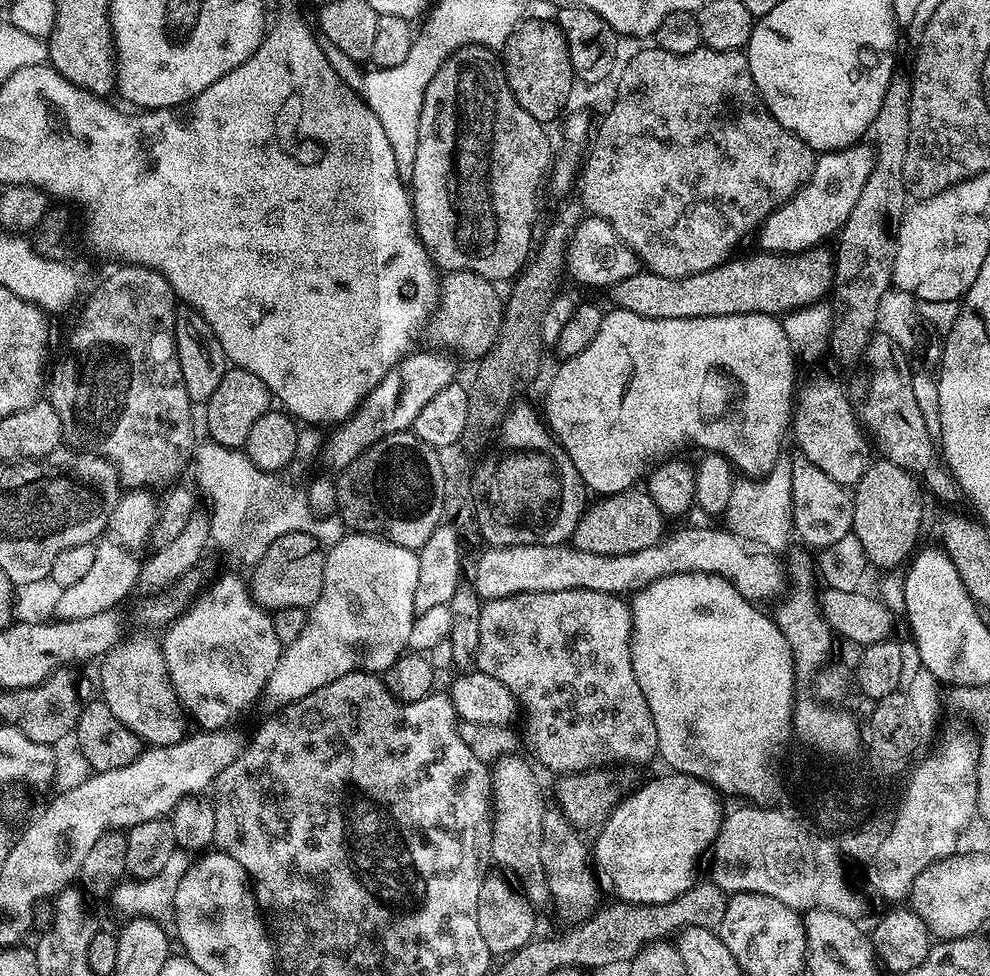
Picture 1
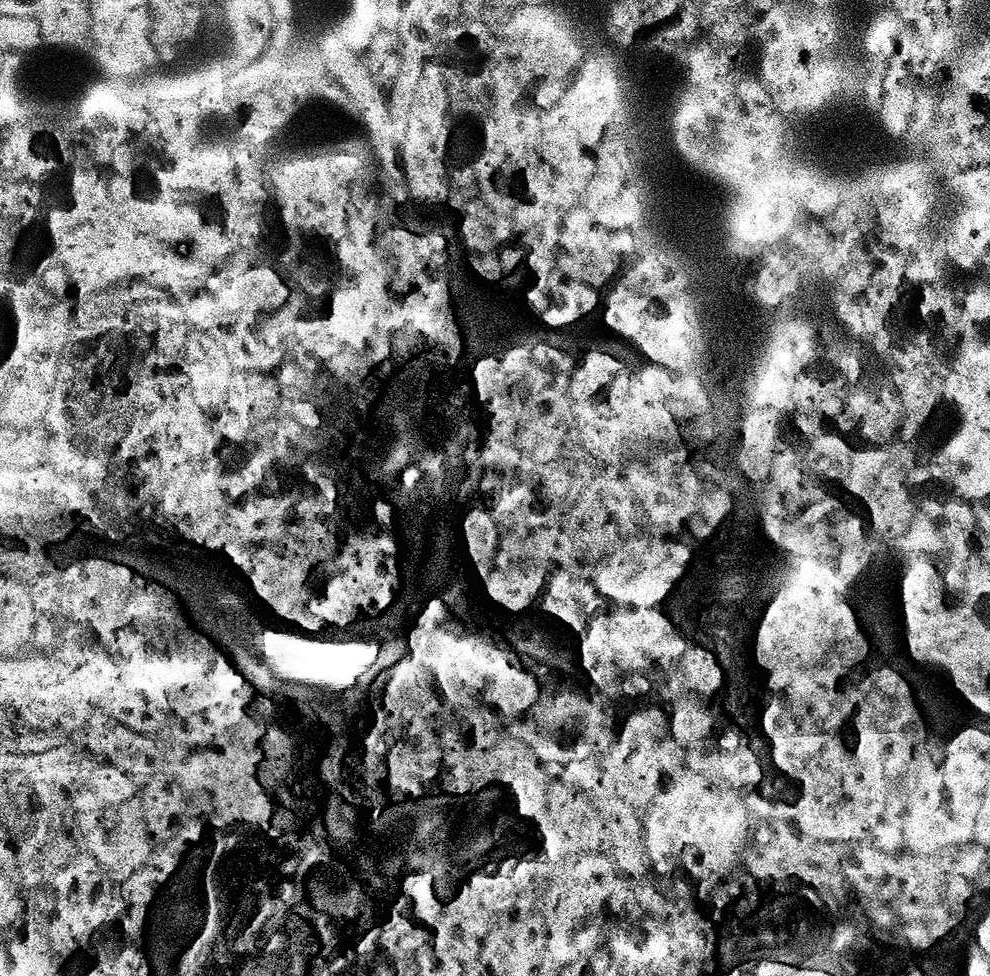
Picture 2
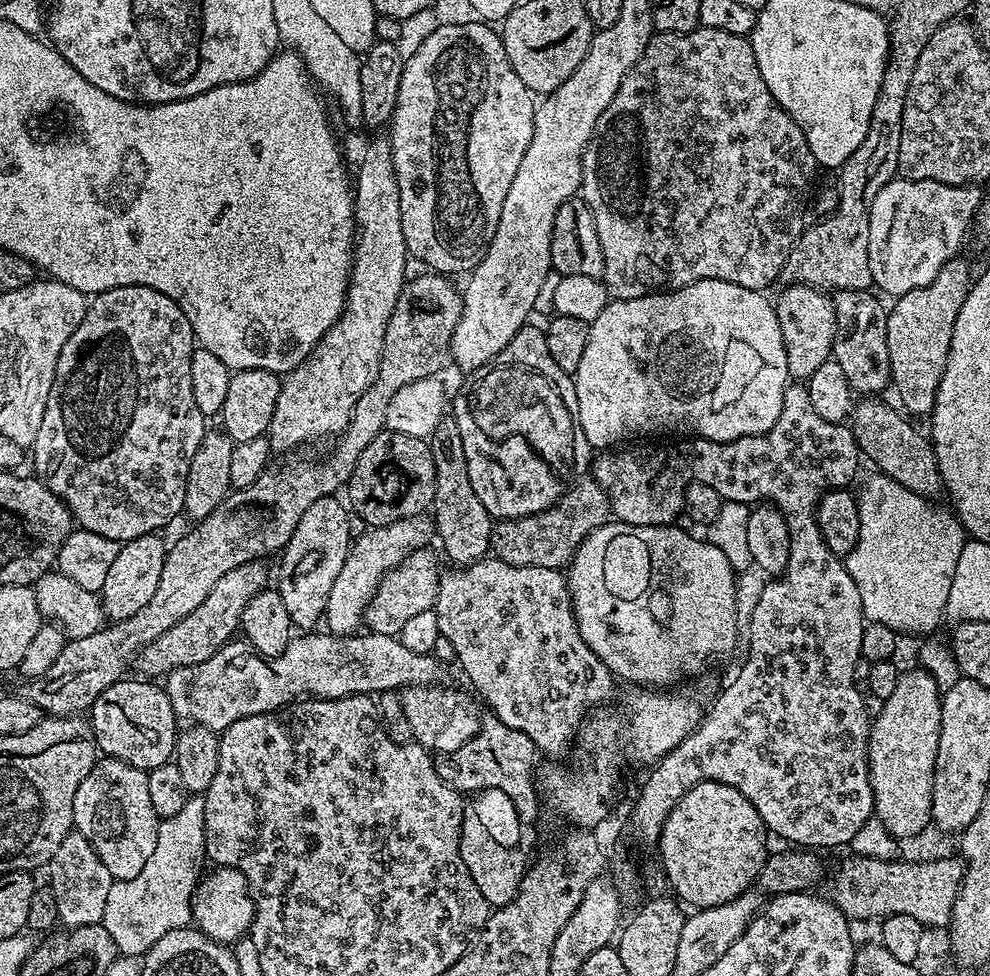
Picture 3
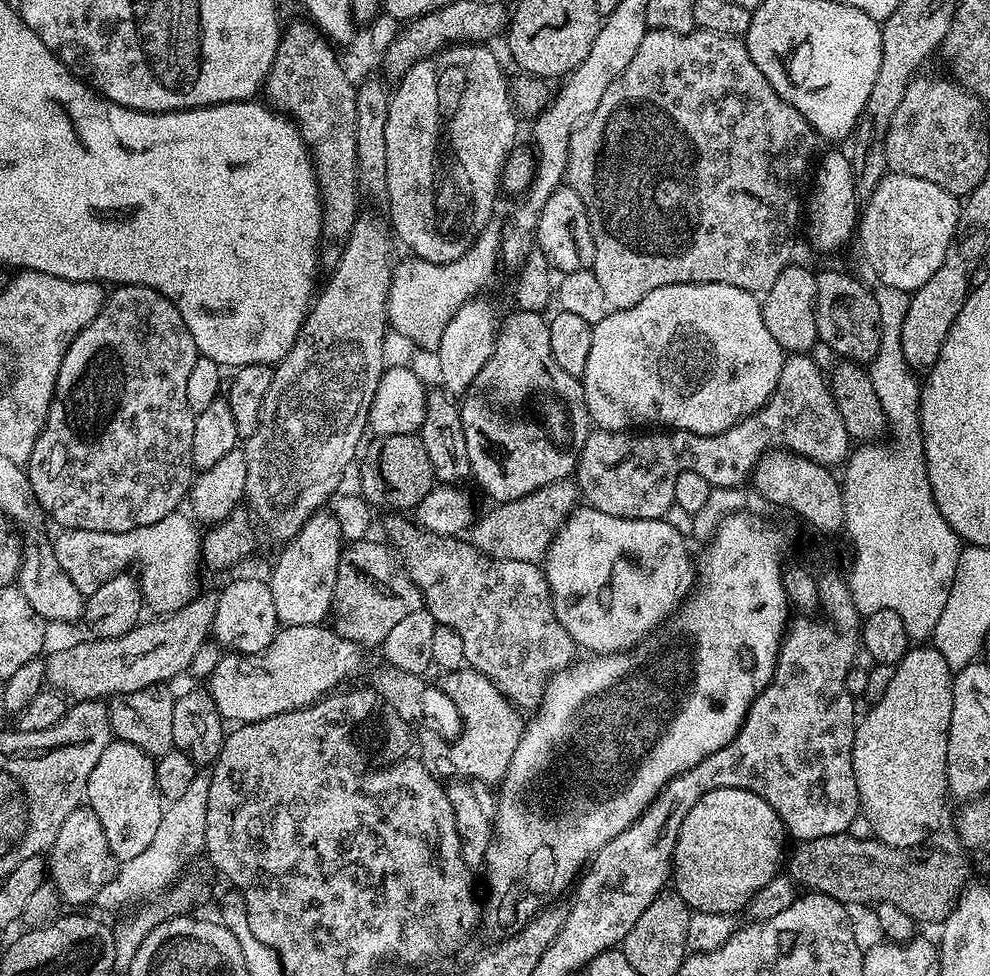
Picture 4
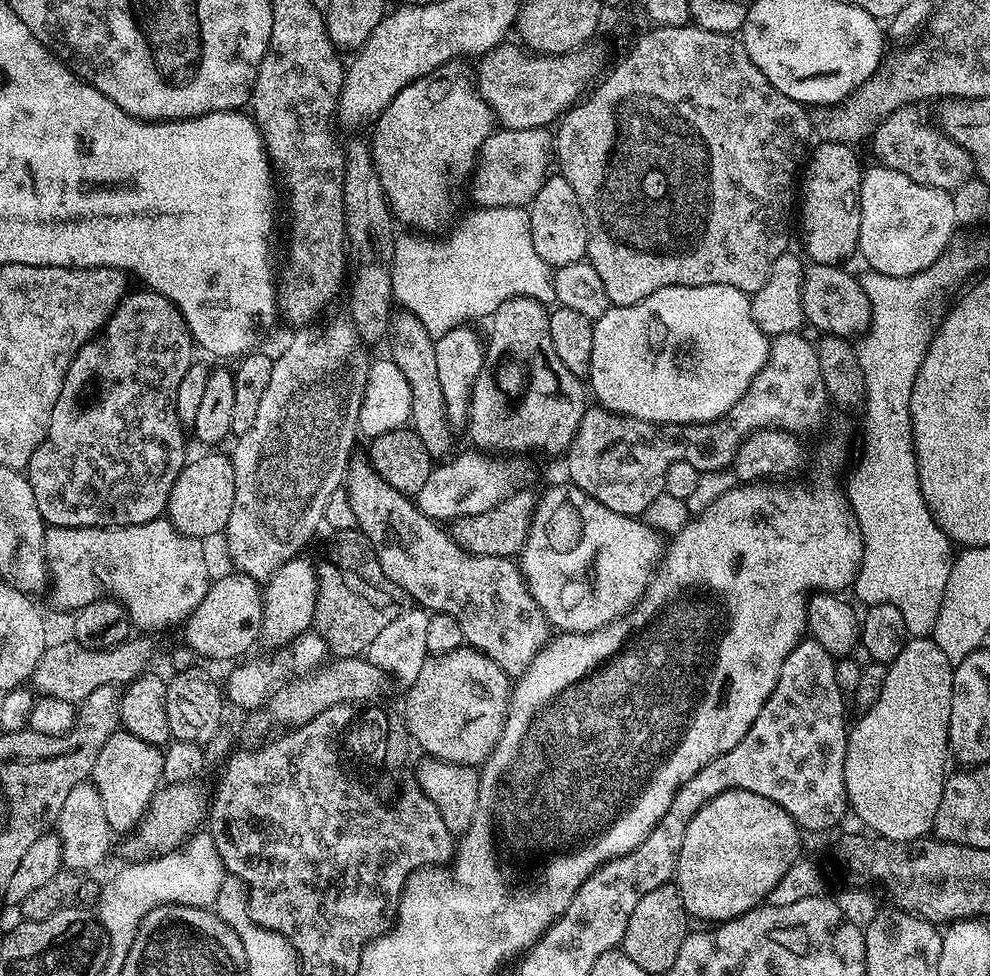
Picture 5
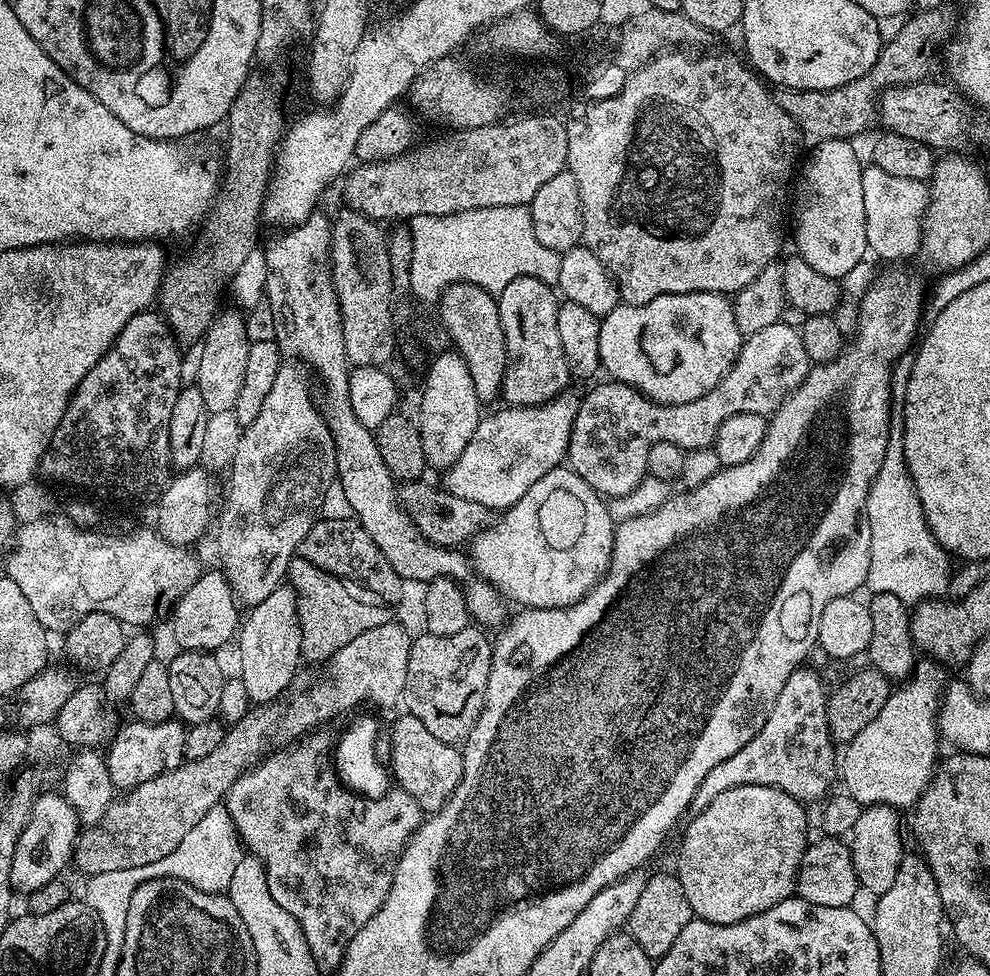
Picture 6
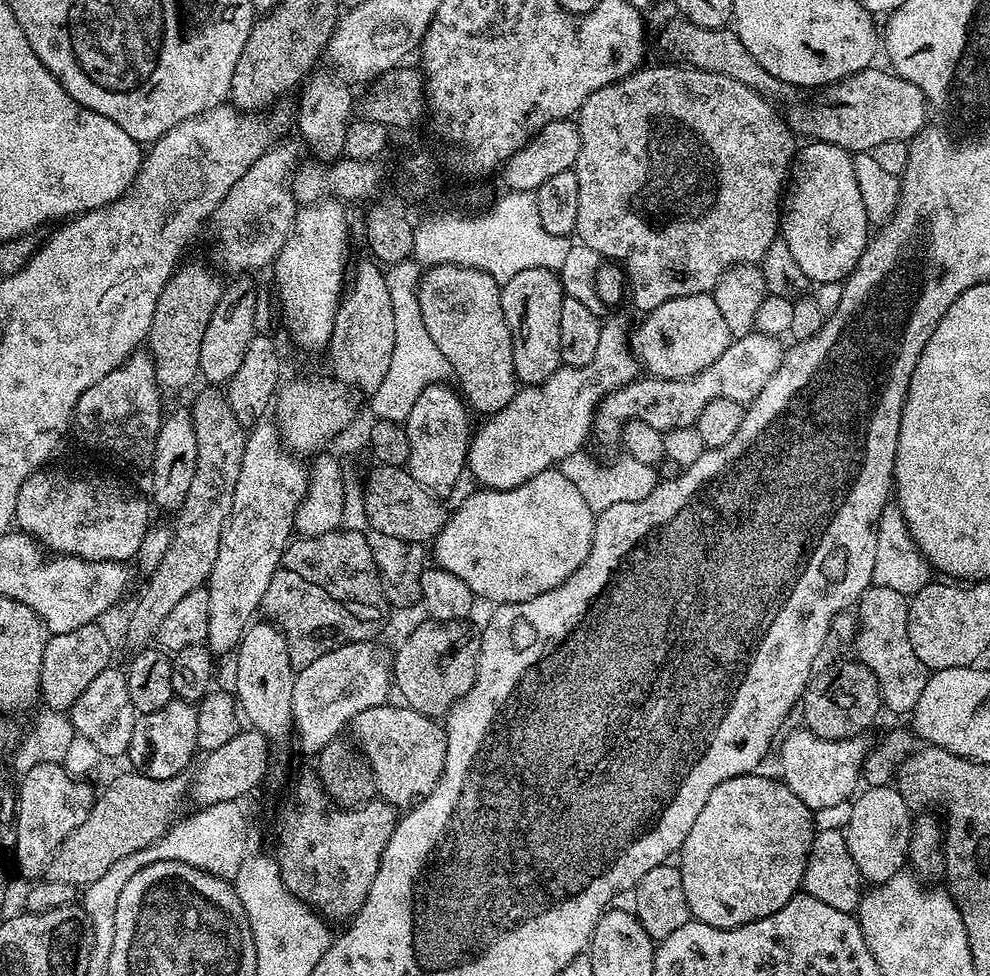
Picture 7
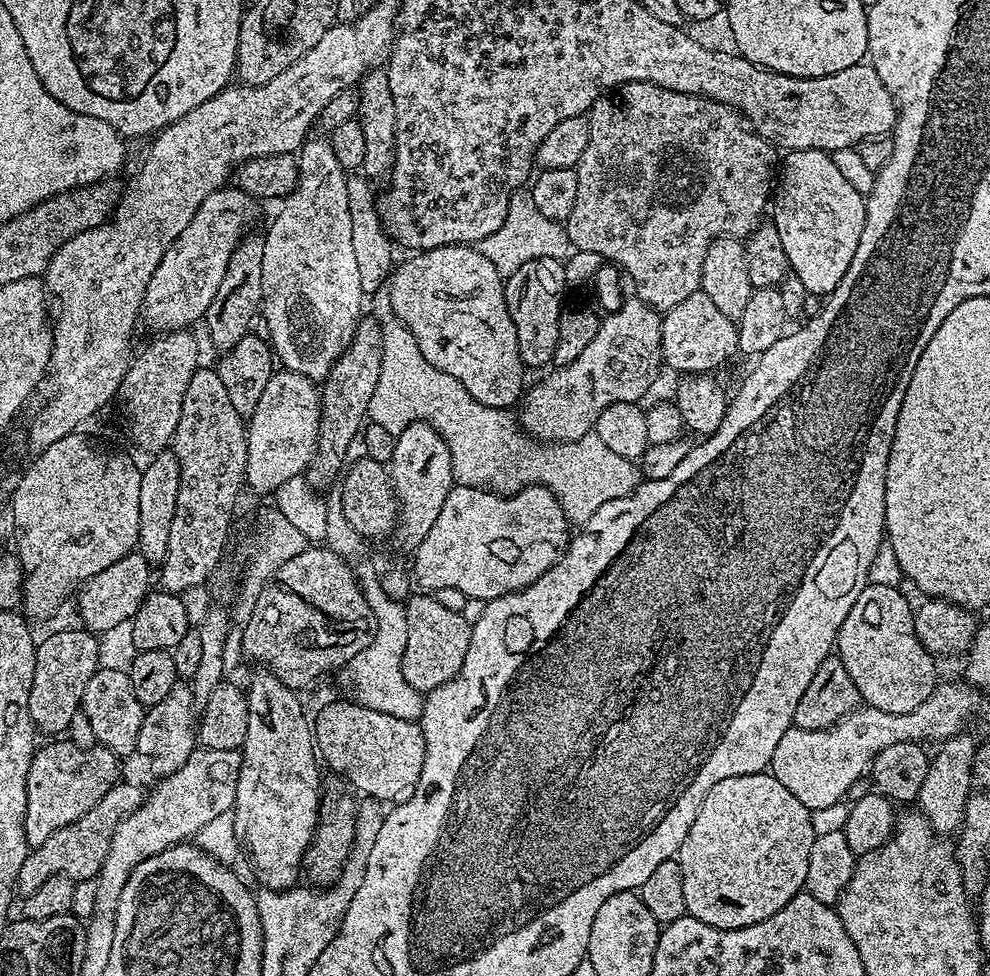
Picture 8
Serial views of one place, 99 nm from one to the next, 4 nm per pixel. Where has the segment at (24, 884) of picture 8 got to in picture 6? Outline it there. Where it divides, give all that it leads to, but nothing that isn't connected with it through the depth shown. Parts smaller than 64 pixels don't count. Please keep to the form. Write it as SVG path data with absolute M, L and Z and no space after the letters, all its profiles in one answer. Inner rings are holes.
M275 703L253 707L225 731L218 750L206 754L206 758L185 760L176 768L158 774L158 778L150 778L150 782L127 789L121 800L120 797L113 799L98 823L77 839L74 868L89 877L109 870L130 870L166 858L186 838L187 832L223 801L230 786L265 751L264 740L271 738L282 720L281 709L276 707Z

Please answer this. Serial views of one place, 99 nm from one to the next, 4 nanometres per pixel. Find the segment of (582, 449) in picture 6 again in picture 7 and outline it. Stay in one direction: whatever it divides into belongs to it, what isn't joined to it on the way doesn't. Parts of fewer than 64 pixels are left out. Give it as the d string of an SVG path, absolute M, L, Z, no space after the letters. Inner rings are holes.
M753 330L728 344L719 358L706 366L706 370L687 376L684 380L663 380L660 376L649 375L632 380L614 390L596 408L594 440L600 444L612 444L615 440L617 443L629 420L641 420L646 422L646 426L654 426L654 430L663 433L691 428L698 414L702 414L702 410L706 410L706 406L718 398L730 398L745 406L751 404L784 361L785 349L780 348L780 343L777 337Z

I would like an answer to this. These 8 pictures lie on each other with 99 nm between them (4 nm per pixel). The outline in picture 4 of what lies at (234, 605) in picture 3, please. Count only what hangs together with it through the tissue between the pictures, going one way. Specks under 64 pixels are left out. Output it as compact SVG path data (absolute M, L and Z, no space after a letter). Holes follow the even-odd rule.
M206 592L176 612L152 618L156 620L145 619L118 638L87 638L81 644L58 649L44 660L45 681L65 697L73 696L71 699L76 702L130 694L155 684L167 685L172 682L168 680L186 671L200 647L209 643L217 593Z

